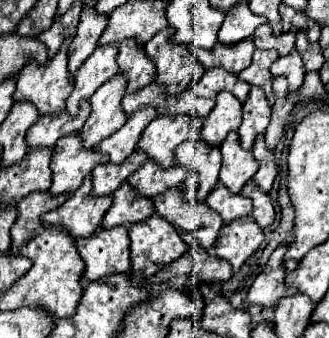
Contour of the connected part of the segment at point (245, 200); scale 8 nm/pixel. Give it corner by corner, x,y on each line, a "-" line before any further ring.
221,183
215,185
215,191
211,191
211,195
207,197
207,205
211,209
215,209
225,223
231,223
233,219
239,219
239,217
245,217
251,213
251,199
249,197
243,197
241,193
229,193
225,191
225,187

